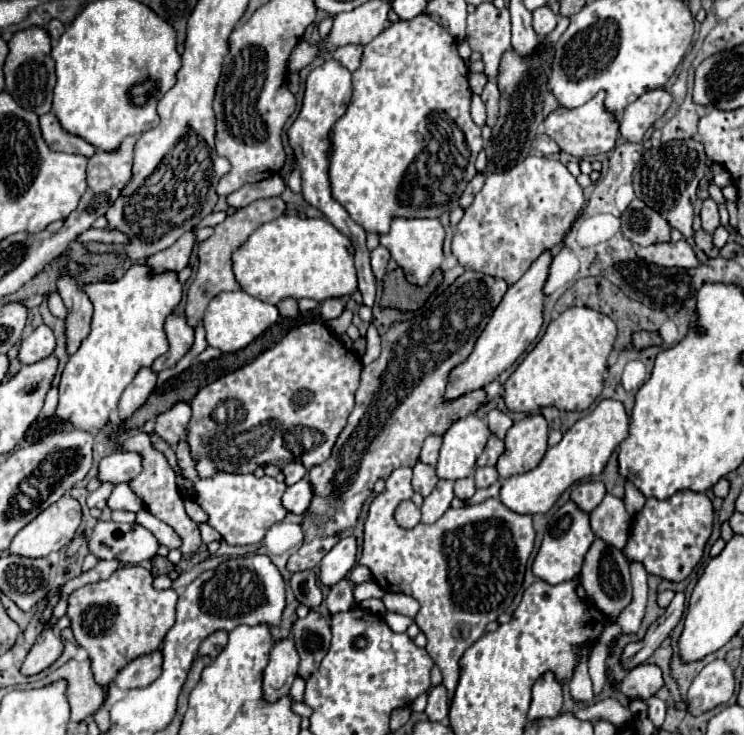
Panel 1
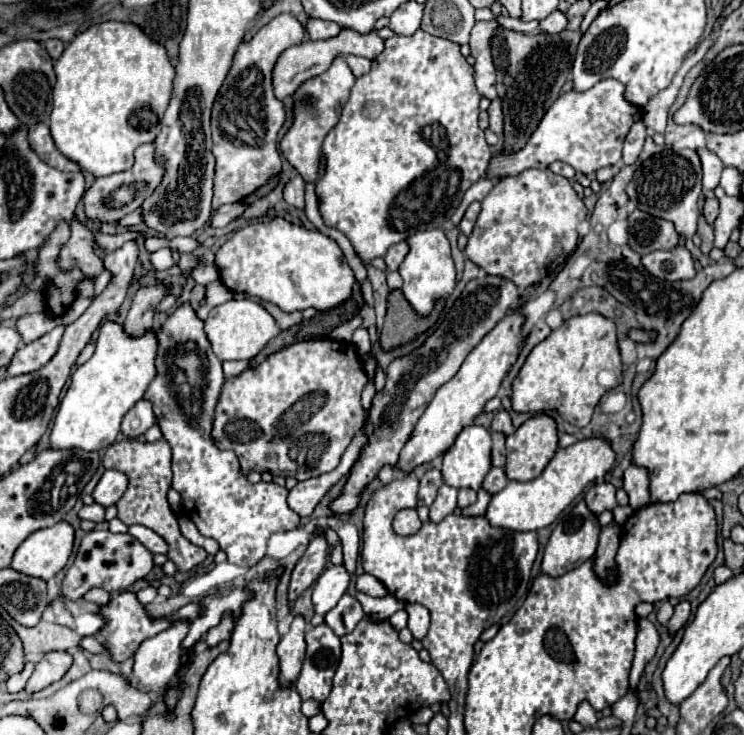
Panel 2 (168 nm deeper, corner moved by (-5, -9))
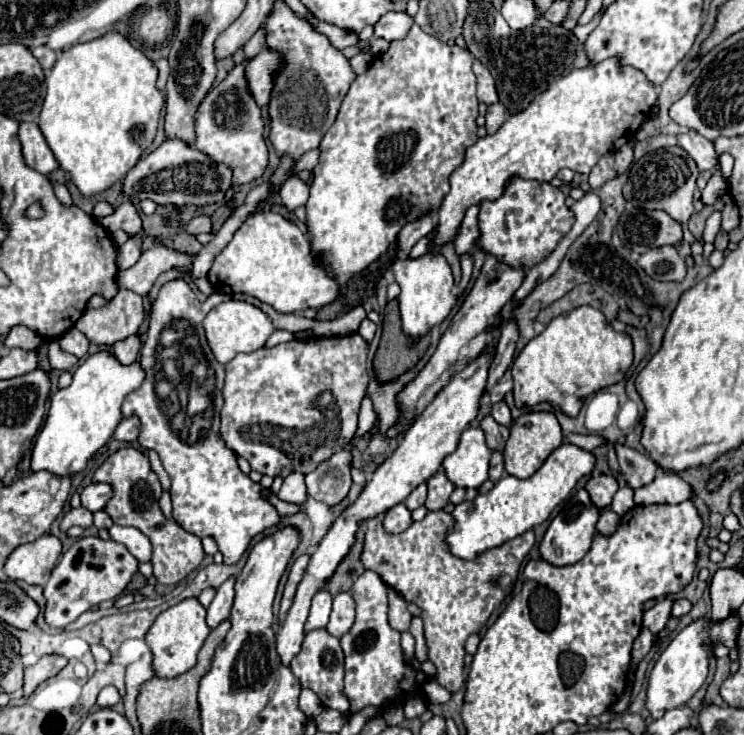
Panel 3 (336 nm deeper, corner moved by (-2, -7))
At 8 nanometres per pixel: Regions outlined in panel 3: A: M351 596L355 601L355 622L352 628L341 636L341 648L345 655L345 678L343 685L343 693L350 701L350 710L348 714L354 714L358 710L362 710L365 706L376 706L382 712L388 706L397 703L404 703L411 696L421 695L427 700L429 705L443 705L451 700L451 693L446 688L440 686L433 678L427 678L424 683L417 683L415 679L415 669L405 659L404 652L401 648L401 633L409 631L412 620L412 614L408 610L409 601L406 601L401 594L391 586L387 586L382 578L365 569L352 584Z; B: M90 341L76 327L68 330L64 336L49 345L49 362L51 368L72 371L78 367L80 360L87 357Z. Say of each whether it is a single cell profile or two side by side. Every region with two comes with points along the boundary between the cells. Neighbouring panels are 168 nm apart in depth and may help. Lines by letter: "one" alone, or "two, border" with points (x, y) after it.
A: two, border (387, 586), (387, 621), (400, 633)
B: two, border (57, 341), (64, 350), (80, 359)

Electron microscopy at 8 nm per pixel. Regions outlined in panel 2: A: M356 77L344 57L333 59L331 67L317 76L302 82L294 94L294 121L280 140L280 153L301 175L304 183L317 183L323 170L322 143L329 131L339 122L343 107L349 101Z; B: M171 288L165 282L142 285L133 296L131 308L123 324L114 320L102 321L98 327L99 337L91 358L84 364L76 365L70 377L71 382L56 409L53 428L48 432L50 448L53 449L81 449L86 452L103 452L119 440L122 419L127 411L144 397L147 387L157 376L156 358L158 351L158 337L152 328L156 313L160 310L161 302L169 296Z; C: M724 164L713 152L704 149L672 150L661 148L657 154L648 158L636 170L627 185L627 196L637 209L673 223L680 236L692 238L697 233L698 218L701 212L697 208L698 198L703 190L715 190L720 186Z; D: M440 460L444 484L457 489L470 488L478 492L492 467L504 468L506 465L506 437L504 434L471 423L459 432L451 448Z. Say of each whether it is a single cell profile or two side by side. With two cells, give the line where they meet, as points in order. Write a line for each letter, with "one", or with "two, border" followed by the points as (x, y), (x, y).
A: one
B: two, border (121, 325), (132, 336), (138, 336), (149, 327), (151, 328)
C: two, border (696, 151), (702, 169), (701, 187), (703, 189)
D: two, border (492, 432), (490, 434), (492, 466)

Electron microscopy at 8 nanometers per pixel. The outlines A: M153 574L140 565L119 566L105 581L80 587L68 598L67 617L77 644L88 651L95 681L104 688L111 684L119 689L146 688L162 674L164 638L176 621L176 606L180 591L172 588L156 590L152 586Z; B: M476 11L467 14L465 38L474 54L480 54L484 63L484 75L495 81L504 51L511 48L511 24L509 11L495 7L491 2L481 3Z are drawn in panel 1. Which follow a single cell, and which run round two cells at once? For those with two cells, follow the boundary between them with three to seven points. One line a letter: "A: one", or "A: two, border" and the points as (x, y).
A: two, border (162, 644), (149, 652), (132, 658), (115, 675), (113, 683)
B: one

